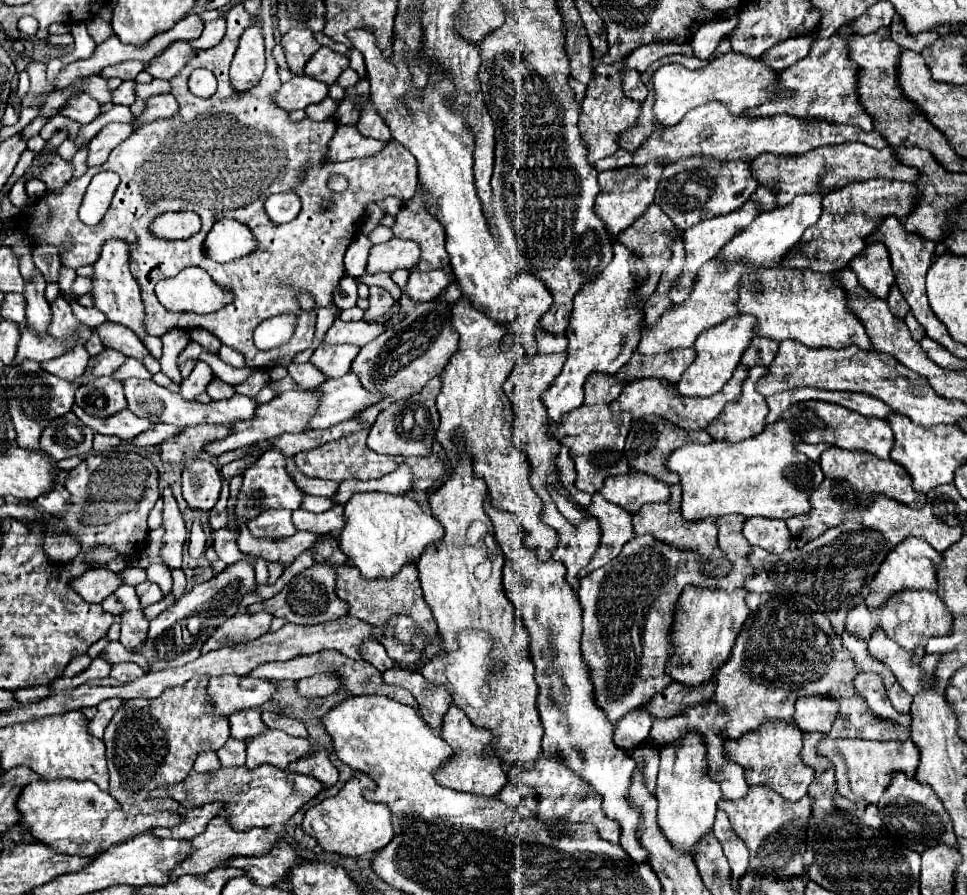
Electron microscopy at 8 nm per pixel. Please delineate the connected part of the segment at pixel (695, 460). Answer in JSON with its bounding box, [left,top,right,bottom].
[666,420,824,520]

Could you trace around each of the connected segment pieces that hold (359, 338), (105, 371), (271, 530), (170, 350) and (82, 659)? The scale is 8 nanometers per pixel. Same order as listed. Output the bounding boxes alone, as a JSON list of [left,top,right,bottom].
[[326,316,384,346],[88,348,128,380],[248,510,296,536],[160,330,190,384],[64,654,92,678]]

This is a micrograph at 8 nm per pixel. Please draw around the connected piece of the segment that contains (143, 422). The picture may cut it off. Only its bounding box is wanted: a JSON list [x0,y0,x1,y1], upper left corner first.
[72,406,156,440]

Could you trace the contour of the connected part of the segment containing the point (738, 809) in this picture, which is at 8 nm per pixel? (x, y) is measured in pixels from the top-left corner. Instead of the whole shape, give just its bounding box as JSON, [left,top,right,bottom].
[718,786,812,876]

